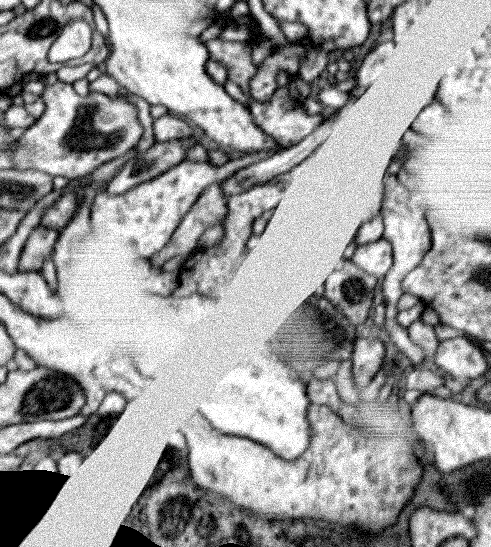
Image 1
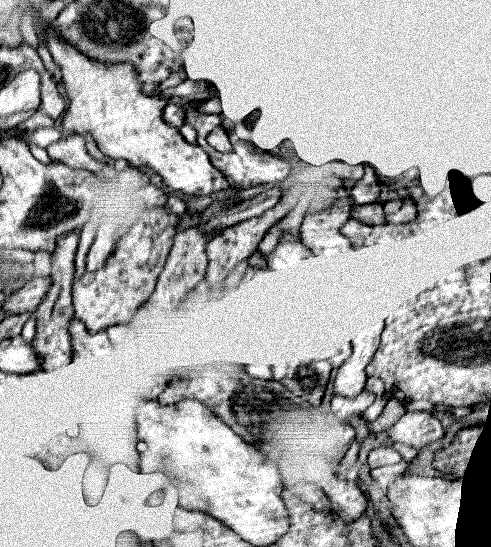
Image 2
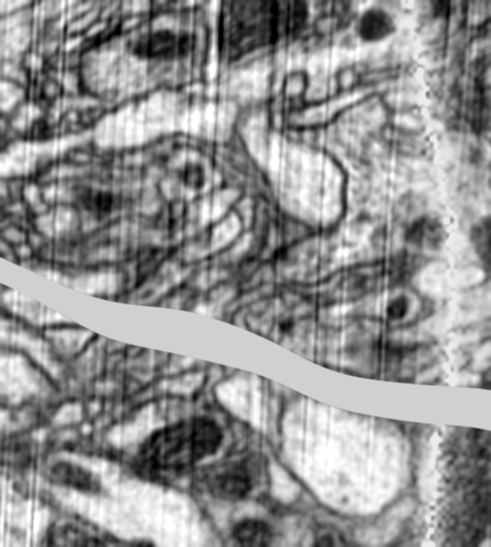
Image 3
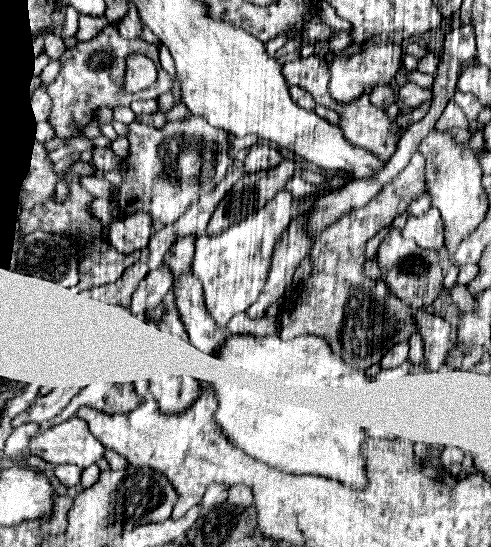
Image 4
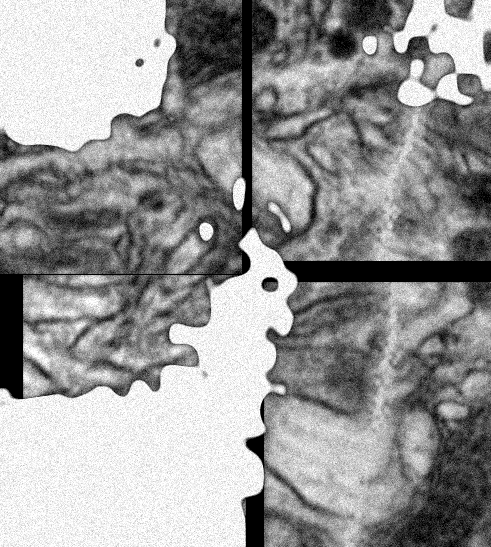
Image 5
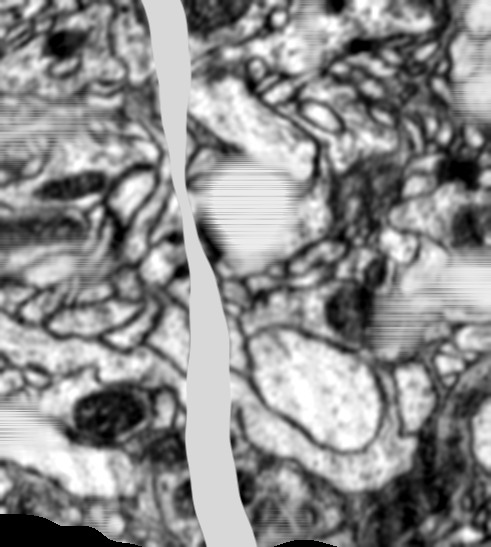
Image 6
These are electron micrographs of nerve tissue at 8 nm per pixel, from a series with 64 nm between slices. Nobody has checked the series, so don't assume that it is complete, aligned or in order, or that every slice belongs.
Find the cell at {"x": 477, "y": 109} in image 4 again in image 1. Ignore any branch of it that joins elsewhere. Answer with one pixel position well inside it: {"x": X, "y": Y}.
{"x": 410, "y": 140}

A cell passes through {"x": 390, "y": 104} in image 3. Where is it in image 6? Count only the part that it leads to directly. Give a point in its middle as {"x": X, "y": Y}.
{"x": 365, "y": 58}

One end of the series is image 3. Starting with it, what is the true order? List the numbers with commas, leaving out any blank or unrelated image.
3, 5, 6, 2, 1, 4

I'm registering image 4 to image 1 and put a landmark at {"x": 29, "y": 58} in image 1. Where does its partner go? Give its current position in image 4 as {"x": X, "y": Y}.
{"x": 95, "y": 92}

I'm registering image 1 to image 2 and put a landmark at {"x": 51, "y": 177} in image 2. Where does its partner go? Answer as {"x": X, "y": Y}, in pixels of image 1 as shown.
{"x": 85, "y": 113}

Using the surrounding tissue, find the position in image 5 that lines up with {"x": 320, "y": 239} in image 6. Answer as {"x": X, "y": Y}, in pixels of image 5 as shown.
{"x": 323, "y": 299}

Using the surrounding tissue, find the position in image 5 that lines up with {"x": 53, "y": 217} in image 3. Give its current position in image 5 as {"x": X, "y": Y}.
{"x": 14, "y": 233}

